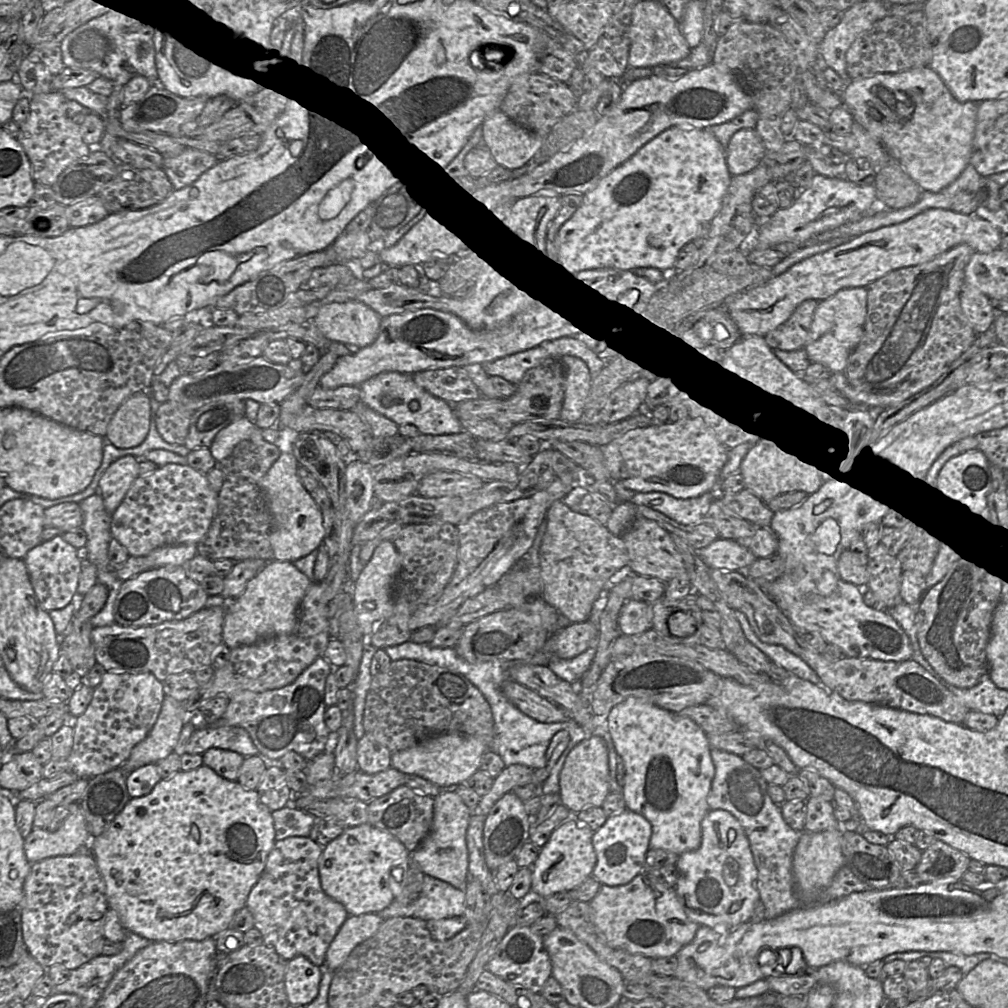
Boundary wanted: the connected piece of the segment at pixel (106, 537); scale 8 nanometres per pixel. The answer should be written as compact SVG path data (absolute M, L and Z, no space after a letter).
M99 493L84 499L79 505L83 513L82 527L87 536L89 562L96 566L97 583L108 589L105 605L90 619L90 623L93 627L110 626L114 624L114 603L123 582L111 573L108 559L112 516L106 511Z

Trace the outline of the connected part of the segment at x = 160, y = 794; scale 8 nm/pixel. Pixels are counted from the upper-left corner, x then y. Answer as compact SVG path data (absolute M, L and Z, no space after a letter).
M203 764L189 771L179 770L171 776L161 779L150 793L140 797L130 797L109 827L99 836L91 838L91 852L105 882L108 906L118 913L120 923L127 931L144 937L150 942L202 941L209 937L215 937L219 932L230 927L235 913L246 906L248 894L264 871L267 857L276 841L271 812L267 806L260 802L256 790L246 789L237 781L227 780Z

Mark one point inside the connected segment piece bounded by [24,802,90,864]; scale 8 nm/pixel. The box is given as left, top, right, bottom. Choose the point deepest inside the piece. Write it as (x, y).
(72, 837)

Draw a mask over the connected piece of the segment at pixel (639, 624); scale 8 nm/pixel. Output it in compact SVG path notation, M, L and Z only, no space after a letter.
M628 600L620 611L618 629L621 635L636 635L652 628L651 604Z

